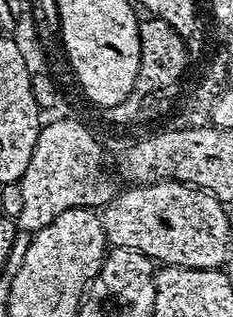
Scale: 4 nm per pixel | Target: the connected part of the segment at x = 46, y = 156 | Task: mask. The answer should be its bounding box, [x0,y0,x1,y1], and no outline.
[17,120,119,233]

